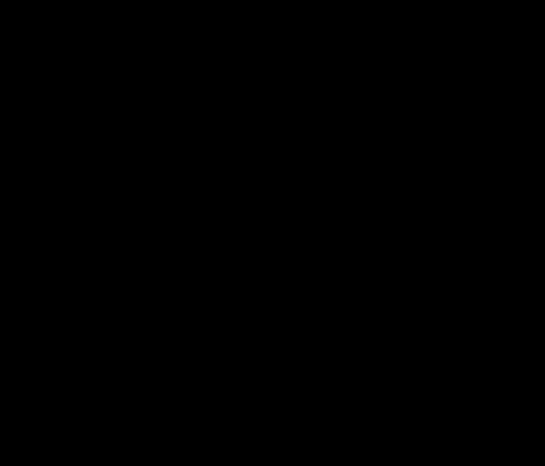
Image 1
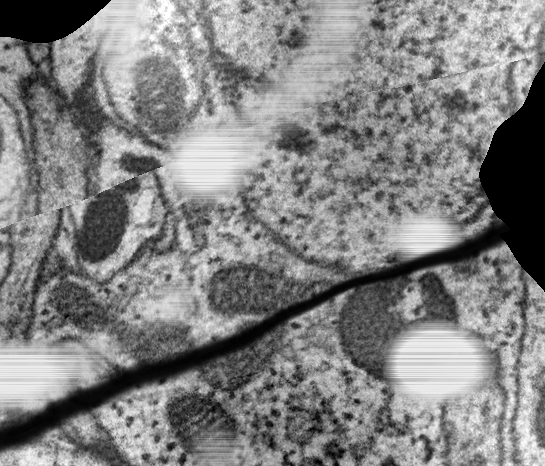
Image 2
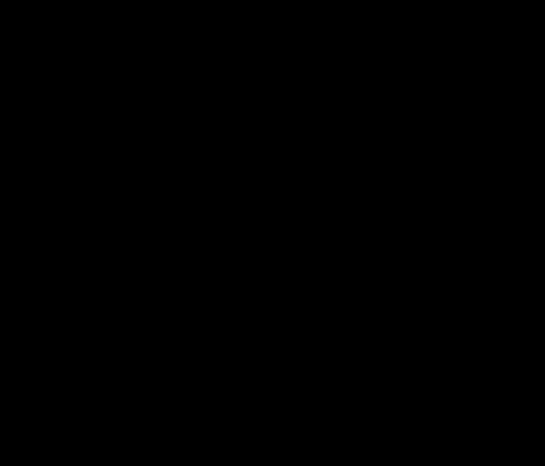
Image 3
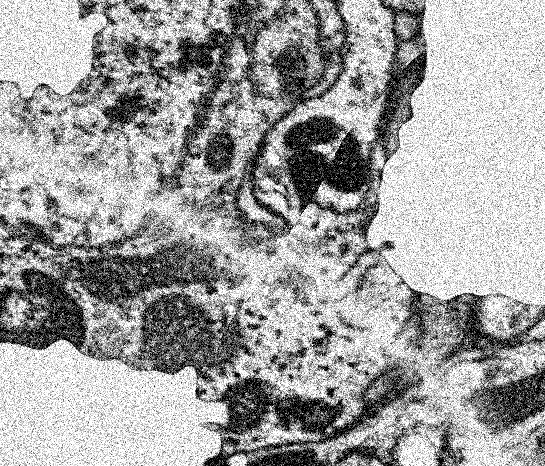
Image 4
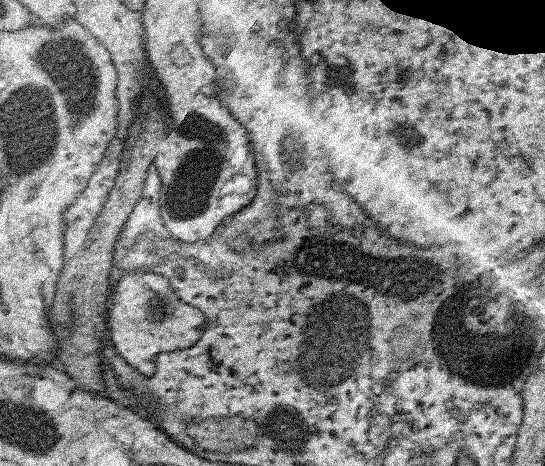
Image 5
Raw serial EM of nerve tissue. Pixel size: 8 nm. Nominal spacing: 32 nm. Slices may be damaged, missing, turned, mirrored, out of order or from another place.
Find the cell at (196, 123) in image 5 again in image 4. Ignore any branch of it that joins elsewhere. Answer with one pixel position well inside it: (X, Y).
(314, 151)

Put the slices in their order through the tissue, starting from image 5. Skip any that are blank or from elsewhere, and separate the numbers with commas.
5, 4, 2

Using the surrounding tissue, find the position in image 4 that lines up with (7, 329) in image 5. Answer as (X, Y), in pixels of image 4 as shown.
(515, 312)

